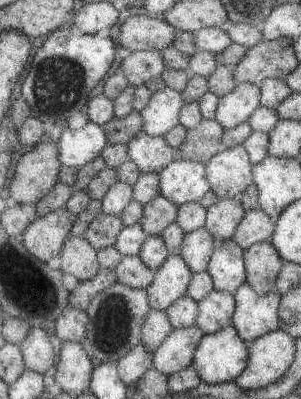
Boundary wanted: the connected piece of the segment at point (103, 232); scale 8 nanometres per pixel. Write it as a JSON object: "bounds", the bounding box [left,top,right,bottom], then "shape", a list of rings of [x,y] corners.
{"bounds":[81,212,122,251],"shape":[[[100,212],[90,221],[81,235],[97,251],[113,246],[116,235],[122,230],[122,227],[119,216],[110,216]]]}

